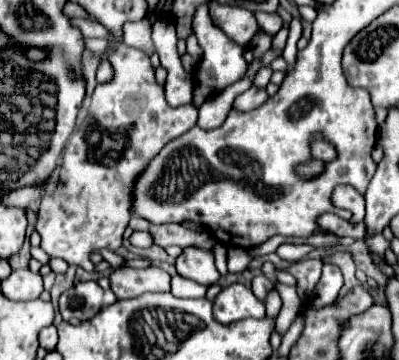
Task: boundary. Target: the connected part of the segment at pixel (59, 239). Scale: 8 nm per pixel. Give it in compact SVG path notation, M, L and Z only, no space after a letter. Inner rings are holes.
M74 18L78 28L86 38L106 38L108 40L108 60L114 68L114 76L108 82L102 82L96 86L90 104L86 106L84 114L80 114L78 126L74 130L74 136L68 140L68 146L64 150L62 168L58 174L58 180L52 188L46 190L40 212L38 212L38 224L36 232L42 238L42 250L50 254L52 258L62 258L68 264L76 264L88 272L95 272L95 266L88 262L90 254L102 248L108 248L116 252L122 244L122 234L130 220L130 190L134 184L134 178L144 170L148 160L160 152L160 148L178 138L180 134L188 132L198 122L198 110L193 105L168 106L164 98L164 86L156 82L154 66L150 62L150 56L140 48L128 48L122 40L114 40L108 30L100 24L92 24L88 20ZM90 134L96 134L96 142L88 142Z

